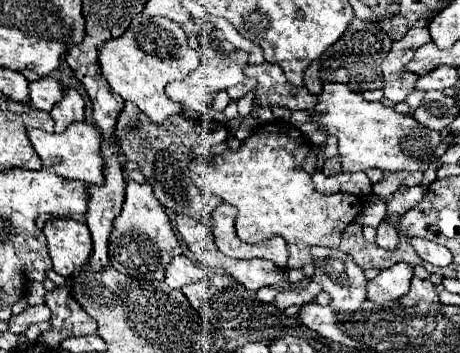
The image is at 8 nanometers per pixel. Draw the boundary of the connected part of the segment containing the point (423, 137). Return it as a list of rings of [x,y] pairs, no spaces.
[[[324,84],[314,110],[326,112],[318,124],[324,126],[328,134],[338,136],[342,172],[366,172],[370,168],[384,172],[416,172],[442,140],[440,132],[420,126],[410,116],[398,114],[382,102],[366,102],[362,94],[352,92],[344,84]]]

